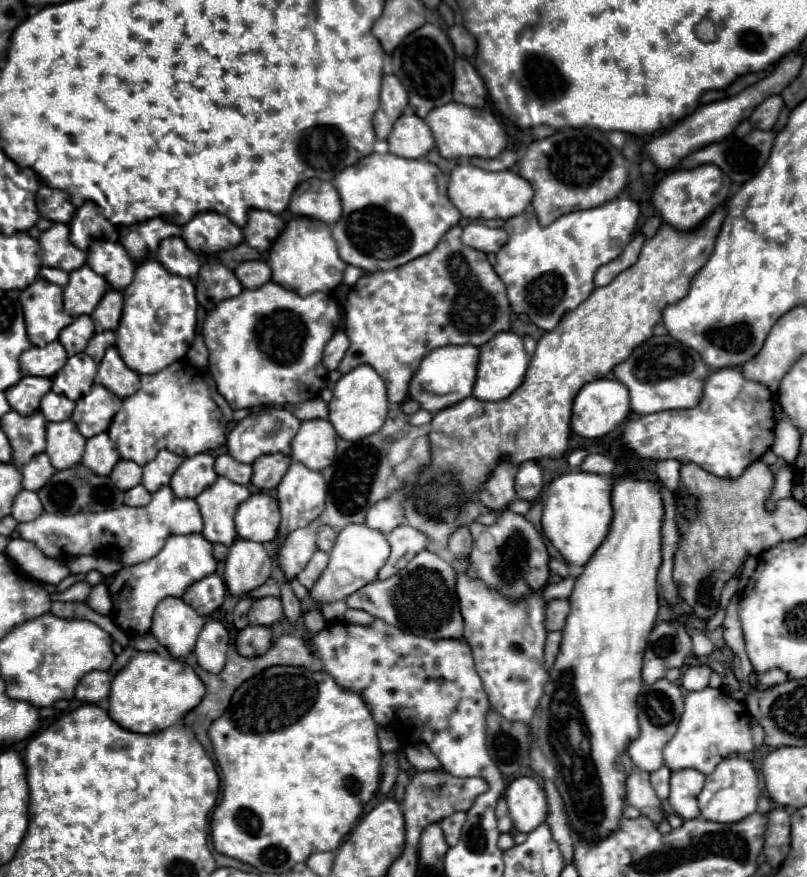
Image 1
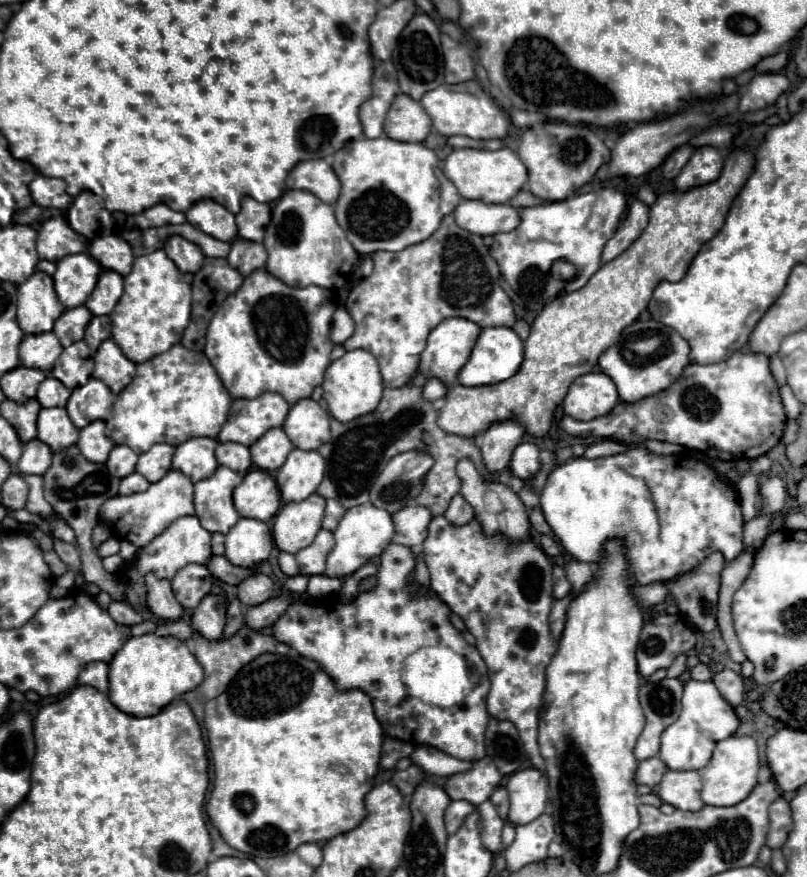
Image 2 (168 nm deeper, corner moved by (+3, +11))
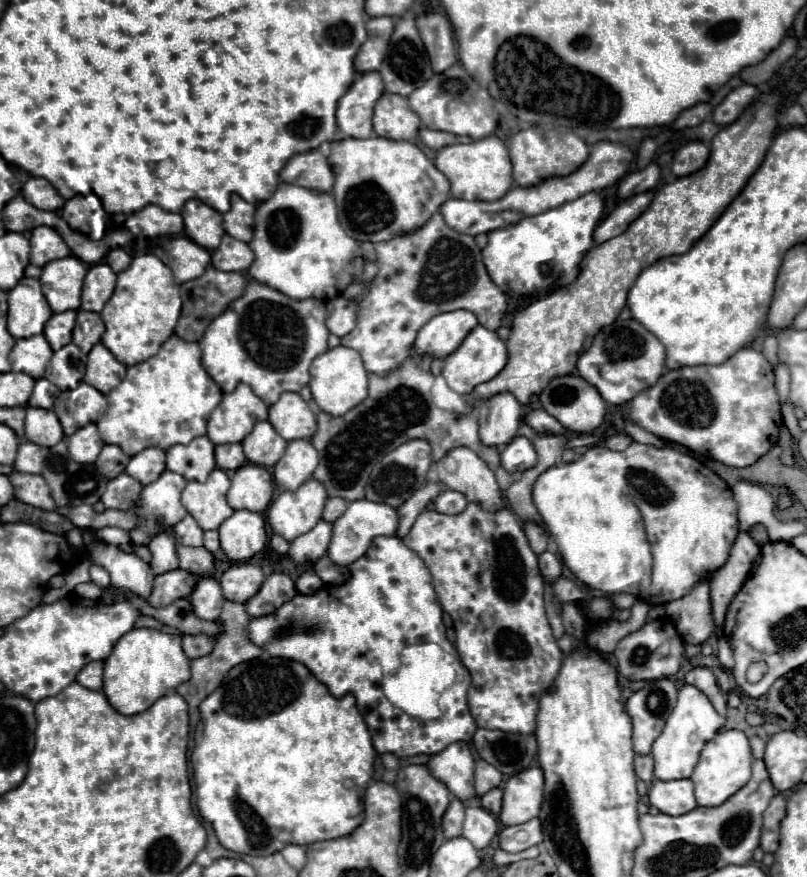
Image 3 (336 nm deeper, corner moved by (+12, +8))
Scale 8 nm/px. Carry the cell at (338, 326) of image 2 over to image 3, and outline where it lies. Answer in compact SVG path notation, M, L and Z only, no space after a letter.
M342 296L326 302L326 328L336 336L346 336L356 326L356 302Z

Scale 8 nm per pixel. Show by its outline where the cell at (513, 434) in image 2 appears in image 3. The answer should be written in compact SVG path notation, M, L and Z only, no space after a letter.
M498 394L476 408L480 438L484 446L506 446L516 438L522 420L522 406L512 394Z

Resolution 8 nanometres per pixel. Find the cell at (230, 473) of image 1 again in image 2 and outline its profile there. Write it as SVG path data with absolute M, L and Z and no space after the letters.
M219 443L215 449L217 463L231 467L237 473L247 473L251 469L251 455L249 447L241 443Z

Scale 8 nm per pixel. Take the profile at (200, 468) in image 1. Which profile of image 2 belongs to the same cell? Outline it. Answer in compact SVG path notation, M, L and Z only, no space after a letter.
M197 437L177 445L173 457L173 469L183 471L187 477L191 477L193 483L211 477L217 469L215 447L217 441L211 437Z

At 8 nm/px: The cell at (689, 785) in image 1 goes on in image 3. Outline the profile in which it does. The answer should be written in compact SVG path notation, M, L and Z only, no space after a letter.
M654 780L648 800L650 806L670 816L680 816L696 808L692 780Z

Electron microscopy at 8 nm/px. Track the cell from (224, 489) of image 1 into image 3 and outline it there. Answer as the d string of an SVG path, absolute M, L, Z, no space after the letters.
M220 468L212 470L206 482L188 482L182 492L182 504L202 530L218 530L218 526L234 514L226 502L231 480Z

